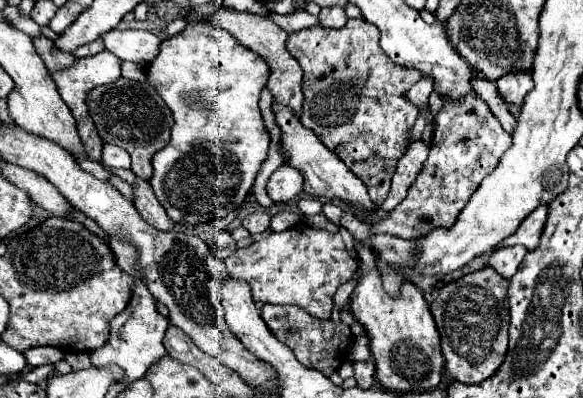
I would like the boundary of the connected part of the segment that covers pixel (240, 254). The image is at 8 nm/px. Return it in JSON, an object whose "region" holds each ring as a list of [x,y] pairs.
{"region":[[[309,225],[271,233],[269,237],[255,241],[249,249],[237,249],[225,265],[229,277],[245,279],[251,285],[257,303],[297,305],[319,319],[331,317],[331,299],[337,287],[347,283],[357,269],[357,261],[349,255],[339,233],[319,231]]]}

